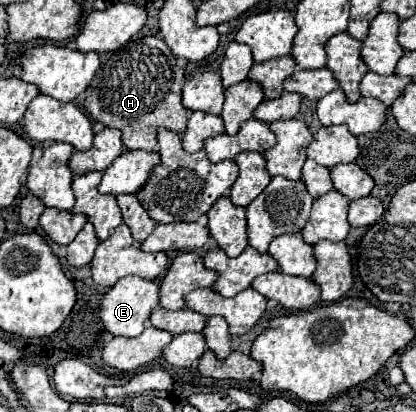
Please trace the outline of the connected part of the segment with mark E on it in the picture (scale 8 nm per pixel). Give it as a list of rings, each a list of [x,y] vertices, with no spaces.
[[[125,276],[115,282],[115,286],[99,302],[99,318],[107,332],[113,336],[135,338],[145,330],[145,322],[151,316],[151,310],[159,306],[159,286],[153,280],[143,280],[139,276]]]

